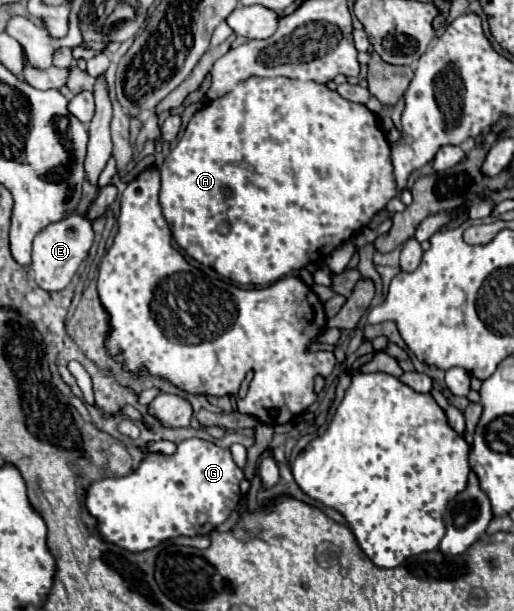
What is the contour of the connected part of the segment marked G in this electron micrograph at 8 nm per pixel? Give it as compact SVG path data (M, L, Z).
M191 438L183 440L173 456L149 454L131 474L105 478L99 480L97 484L91 484L85 504L87 510L97 518L97 530L101 532L105 542L111 542L131 552L143 552L169 538L209 534L215 526L225 522L227 516L239 504L241 480L243 480L243 470L233 462L229 448L221 448L207 440Z

